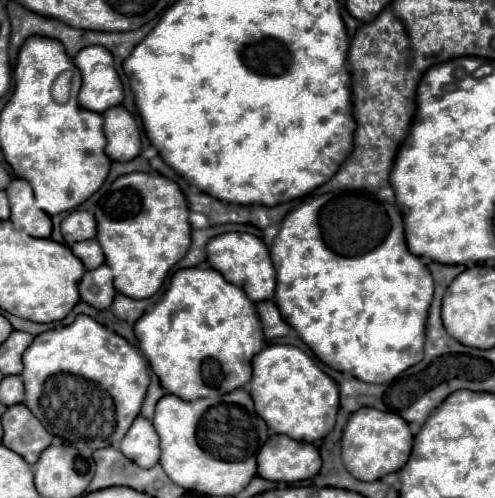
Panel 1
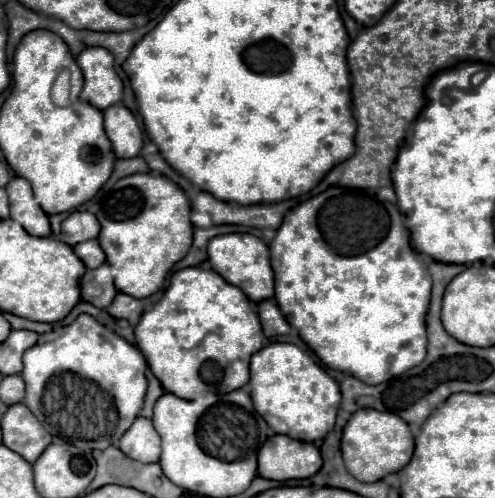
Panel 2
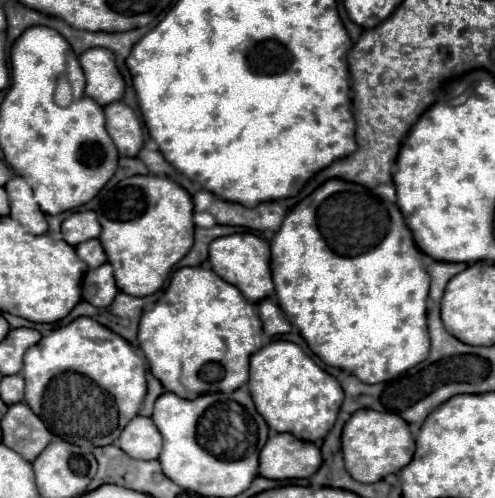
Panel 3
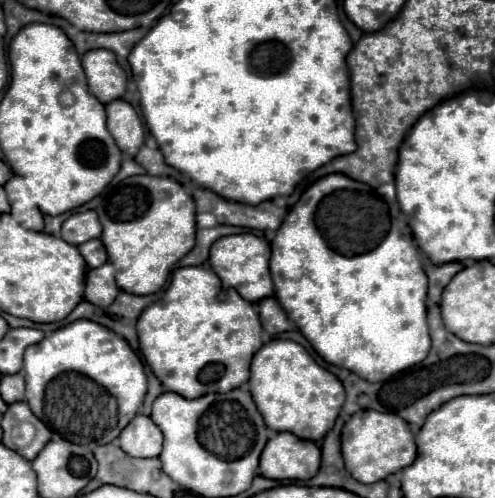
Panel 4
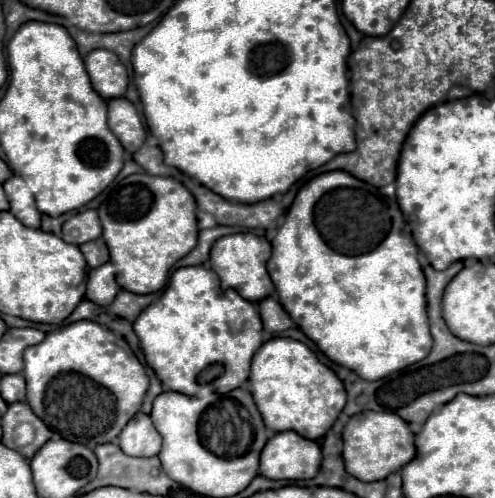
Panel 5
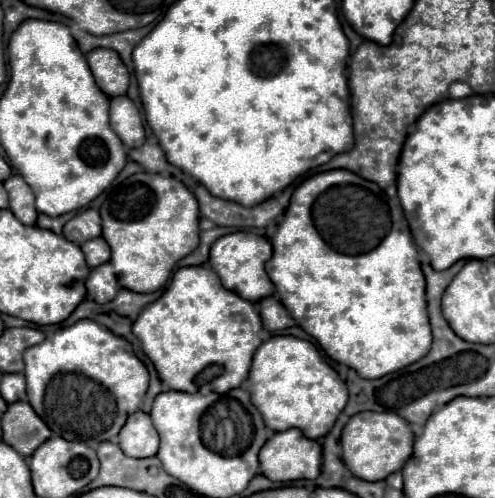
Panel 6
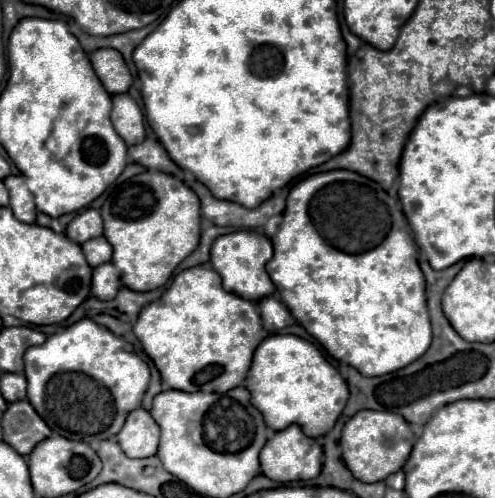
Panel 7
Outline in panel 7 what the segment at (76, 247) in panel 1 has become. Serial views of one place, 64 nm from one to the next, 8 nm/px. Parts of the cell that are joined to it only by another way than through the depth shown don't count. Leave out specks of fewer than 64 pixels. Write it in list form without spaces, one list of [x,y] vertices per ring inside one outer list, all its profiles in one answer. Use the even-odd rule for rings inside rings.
[[[104,236],[84,242],[82,252],[84,252],[84,256],[92,268],[100,266],[104,262],[110,262],[110,258],[112,258],[112,246],[108,244],[108,240],[104,240]]]

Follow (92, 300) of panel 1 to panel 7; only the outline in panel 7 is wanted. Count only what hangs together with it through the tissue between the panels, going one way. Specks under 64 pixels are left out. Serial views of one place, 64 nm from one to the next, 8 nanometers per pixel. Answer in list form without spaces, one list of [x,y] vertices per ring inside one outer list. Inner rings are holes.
[[[110,262],[94,268],[92,272],[92,296],[94,298],[112,300],[118,294],[118,288],[120,288],[120,276]]]

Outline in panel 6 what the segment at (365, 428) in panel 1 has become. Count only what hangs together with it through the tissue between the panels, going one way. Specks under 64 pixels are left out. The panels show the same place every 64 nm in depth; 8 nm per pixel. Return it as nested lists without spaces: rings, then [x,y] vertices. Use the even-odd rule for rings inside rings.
[[[360,412],[344,426],[340,442],[346,468],[356,478],[376,482],[384,480],[392,472],[398,472],[406,464],[406,460],[412,456],[414,432],[410,430],[410,424],[394,412]]]

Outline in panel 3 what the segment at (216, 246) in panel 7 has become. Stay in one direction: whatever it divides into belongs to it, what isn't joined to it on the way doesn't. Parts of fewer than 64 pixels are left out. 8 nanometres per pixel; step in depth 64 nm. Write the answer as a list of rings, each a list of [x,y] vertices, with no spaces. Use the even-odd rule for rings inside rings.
[[[244,232],[244,234],[216,238],[210,244],[210,264],[222,280],[228,280],[228,284],[240,288],[250,302],[260,302],[264,298],[274,296],[274,284],[270,274],[270,246],[266,240],[258,238],[256,234]]]

